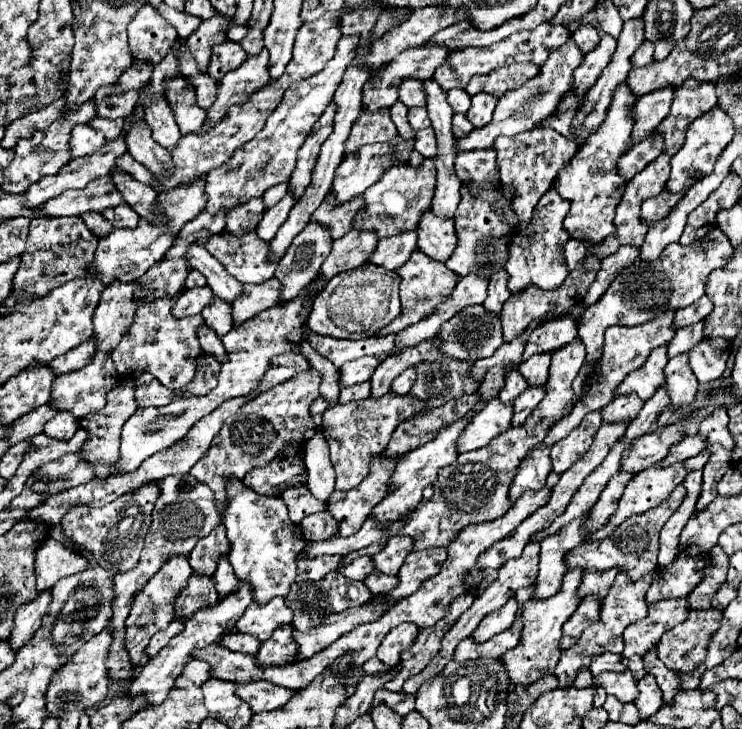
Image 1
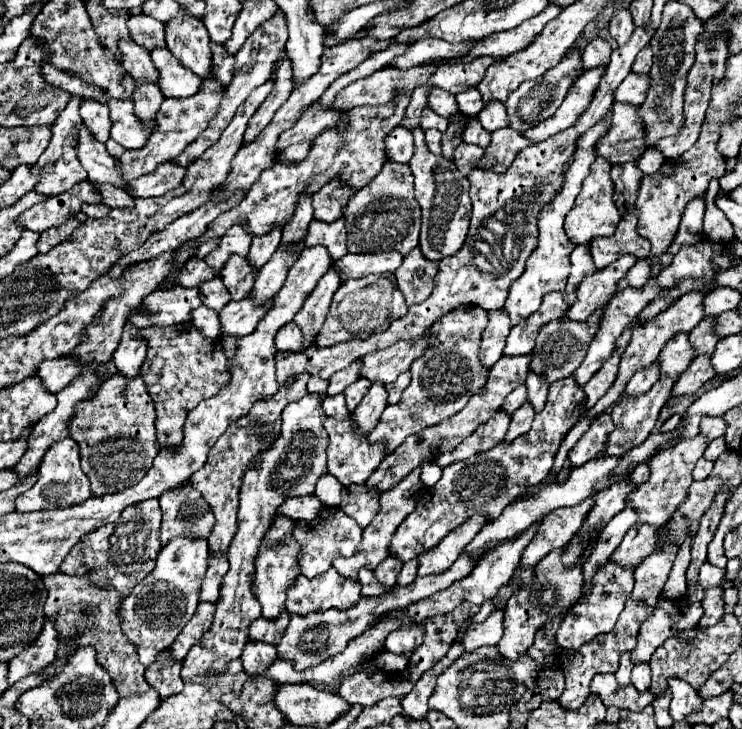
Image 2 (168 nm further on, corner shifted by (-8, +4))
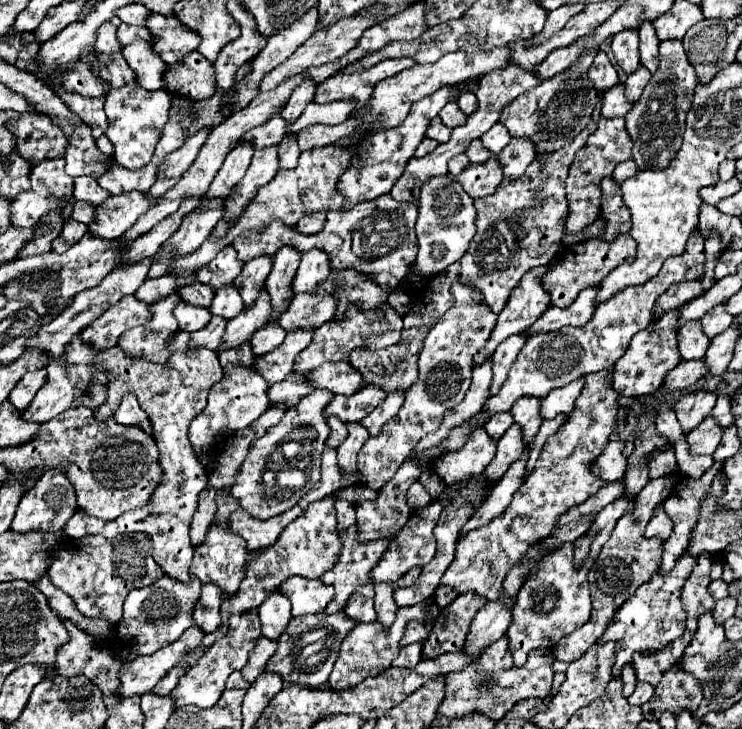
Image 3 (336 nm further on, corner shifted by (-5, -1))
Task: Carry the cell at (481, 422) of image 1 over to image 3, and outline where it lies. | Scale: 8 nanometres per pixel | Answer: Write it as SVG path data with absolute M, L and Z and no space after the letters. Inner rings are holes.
M480 427L468 435L468 441L458 453L452 451L444 457L438 457L434 463L434 471L446 485L454 485L466 481L472 475L480 475L494 459L494 453L496 443Z

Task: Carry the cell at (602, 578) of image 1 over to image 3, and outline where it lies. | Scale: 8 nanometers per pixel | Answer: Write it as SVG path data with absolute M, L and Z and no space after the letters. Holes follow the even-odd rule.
M662 504L656 507L656 511L654 511L654 517L650 519L650 523L648 523L644 536L646 538L652 537L662 537L662 539L668 539L672 533L672 521L670 521L670 517L666 517L666 513L664 513L664 507Z

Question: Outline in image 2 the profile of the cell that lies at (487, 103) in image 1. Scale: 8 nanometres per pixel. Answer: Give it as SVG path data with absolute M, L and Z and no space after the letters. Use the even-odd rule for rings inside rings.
M489 100L483 110L477 114L481 126L489 132L495 132L499 128L505 128L509 126L509 120L507 120L507 114L505 114L505 104L501 100Z

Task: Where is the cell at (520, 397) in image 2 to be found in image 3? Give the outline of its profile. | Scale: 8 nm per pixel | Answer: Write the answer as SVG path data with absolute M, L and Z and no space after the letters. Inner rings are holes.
M496 413L496 415L484 425L484 429L486 429L486 433L488 433L494 441L498 441L498 439L510 429L512 423L514 423L514 421L512 421L512 415L510 415L510 413Z

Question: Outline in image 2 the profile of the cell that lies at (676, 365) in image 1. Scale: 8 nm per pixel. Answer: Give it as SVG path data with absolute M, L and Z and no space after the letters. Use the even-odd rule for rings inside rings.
M707 316L699 322L699 326L695 326L689 334L689 342L695 350L695 356L703 356L703 354L711 354L715 350L719 336L713 334L713 318Z

